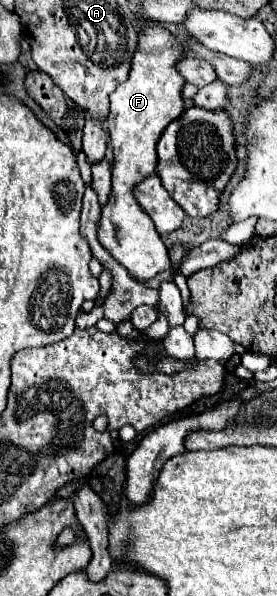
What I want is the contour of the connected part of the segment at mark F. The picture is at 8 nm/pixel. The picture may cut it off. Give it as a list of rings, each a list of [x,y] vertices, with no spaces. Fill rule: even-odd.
[[[143,18],[139,22],[141,32],[129,76],[109,96],[111,110],[107,116],[107,126],[109,146],[113,150],[113,192],[109,202],[101,208],[99,238],[111,256],[115,256],[115,260],[123,264],[131,276],[137,276],[139,280],[151,280],[157,276],[157,272],[171,268],[171,260],[169,250],[155,230],[155,224],[145,212],[141,212],[141,206],[133,196],[133,186],[147,174],[155,172],[157,140],[167,124],[179,118],[185,110],[181,98],[185,78],[177,70],[177,64],[183,60],[183,44],[159,22]]]

